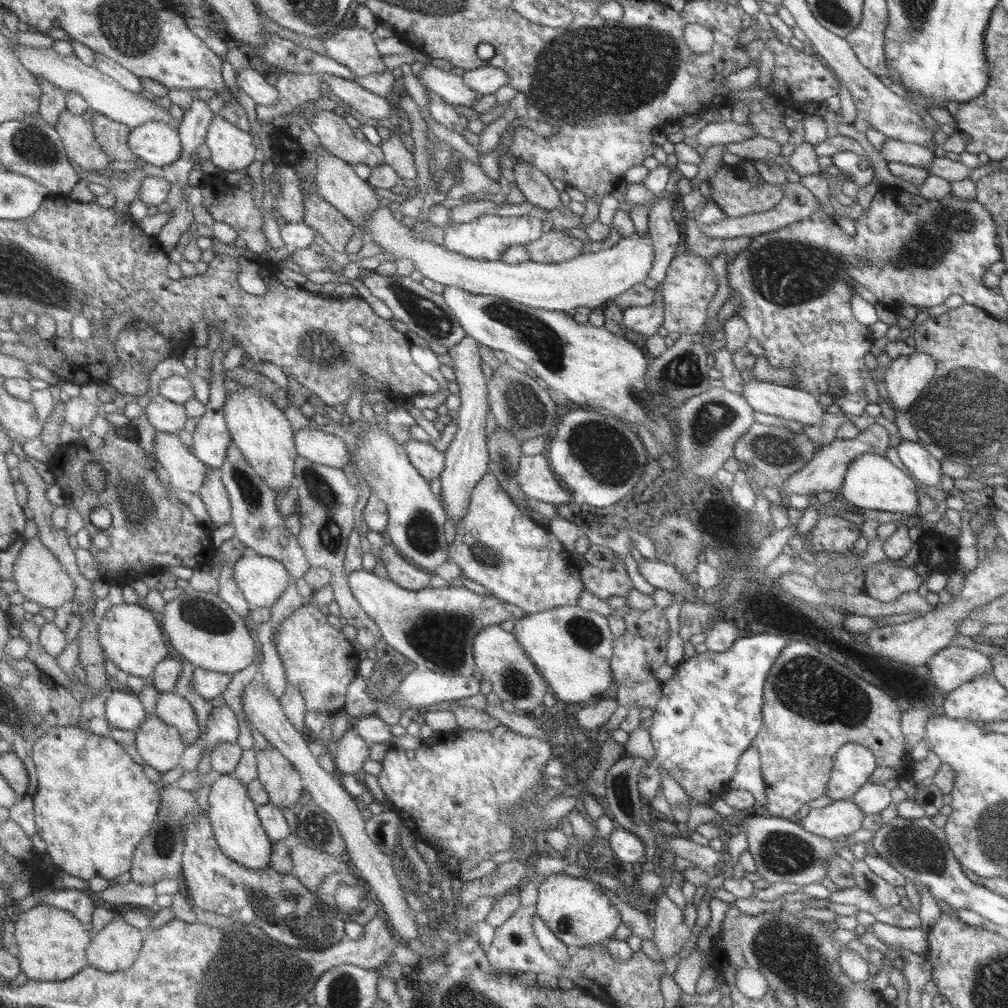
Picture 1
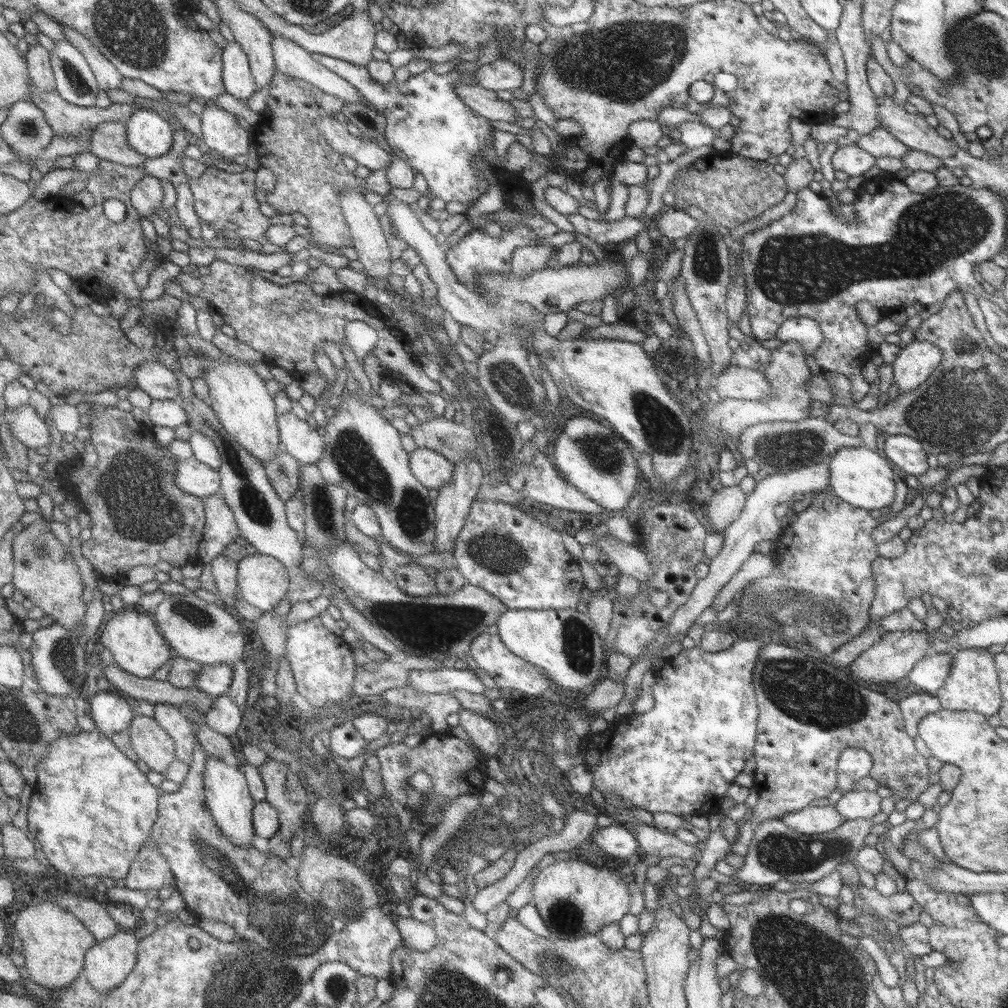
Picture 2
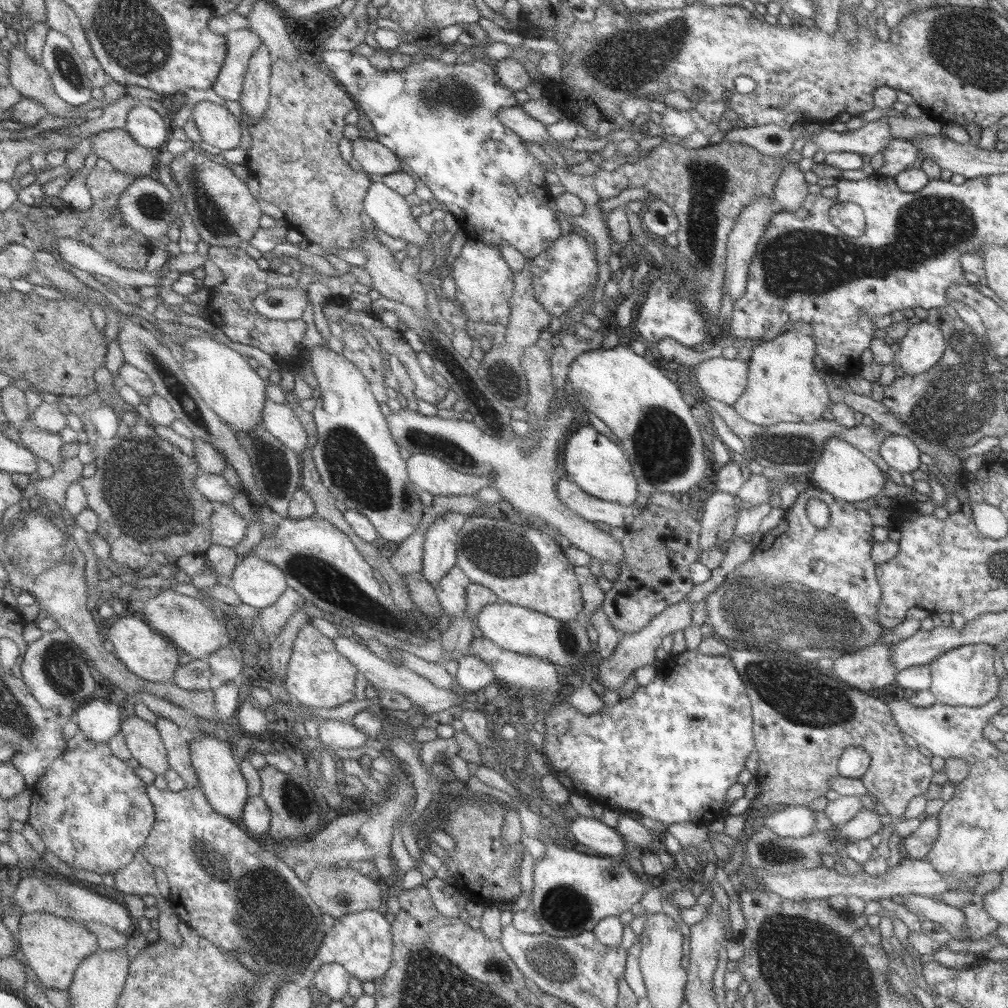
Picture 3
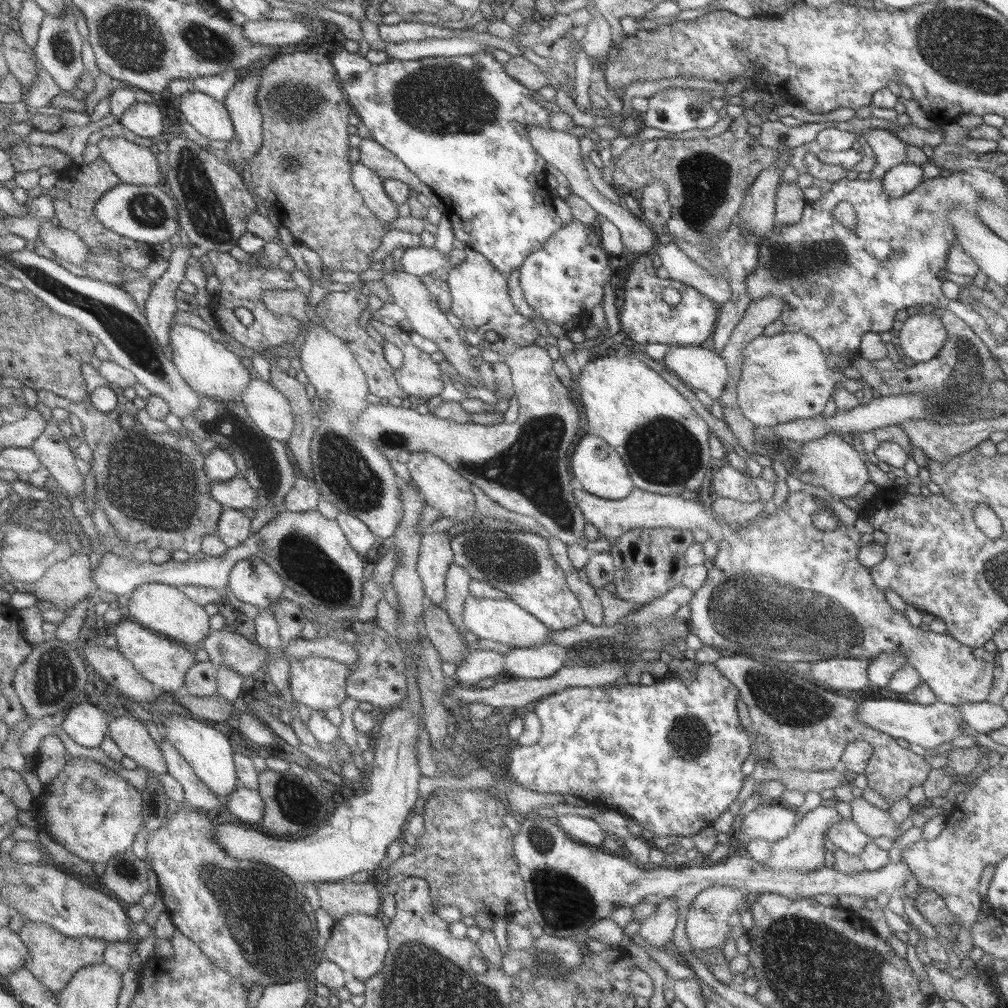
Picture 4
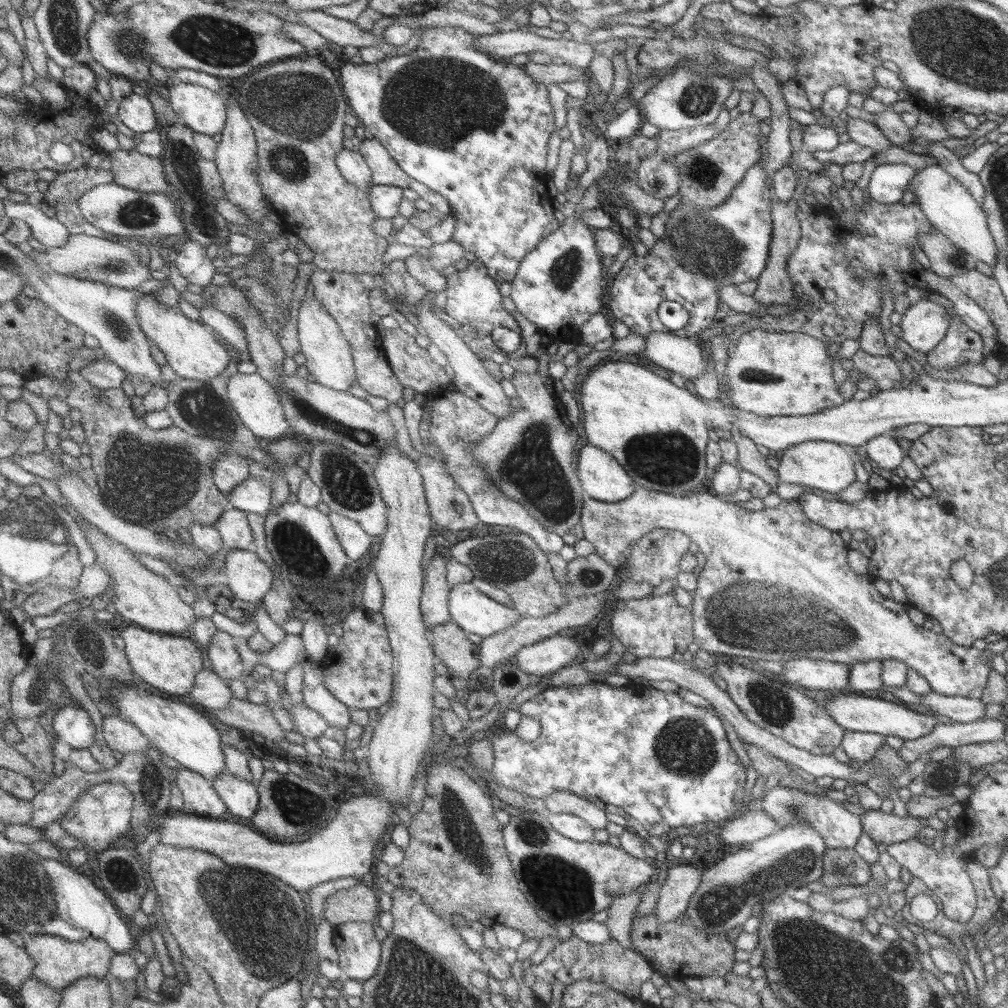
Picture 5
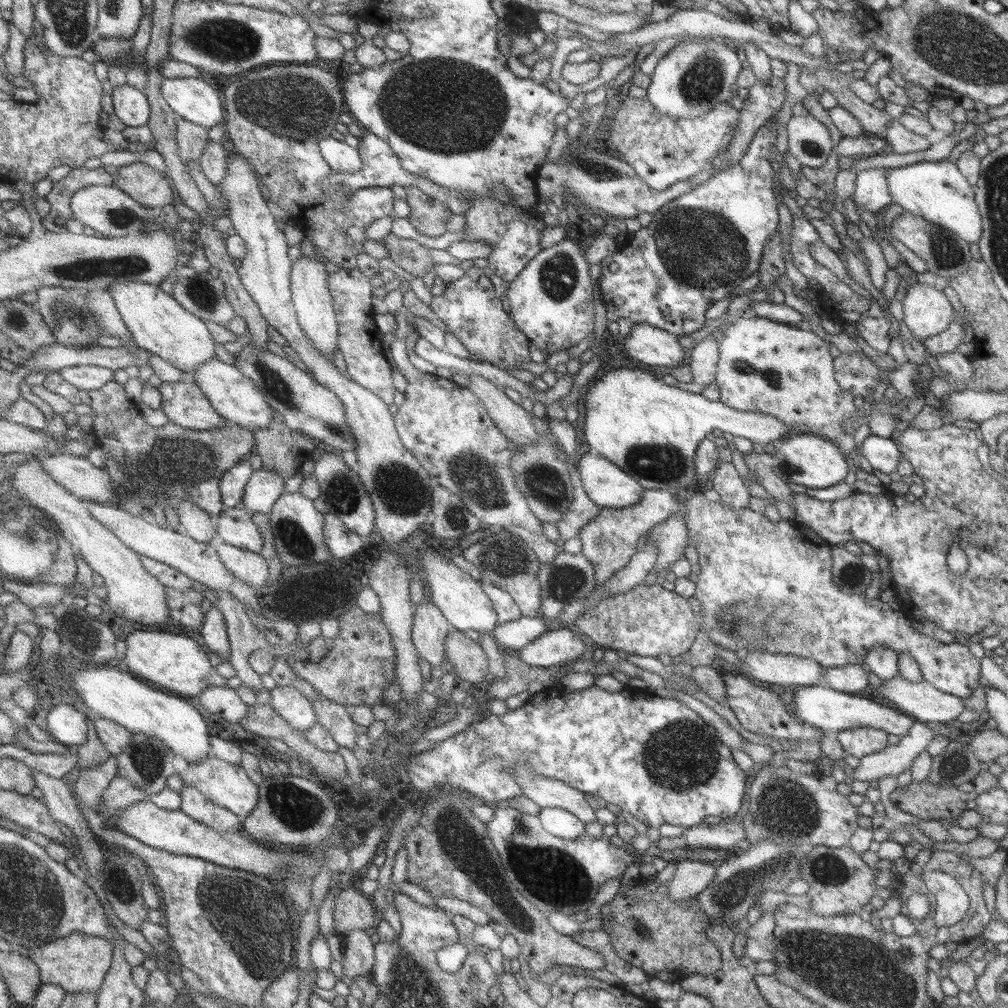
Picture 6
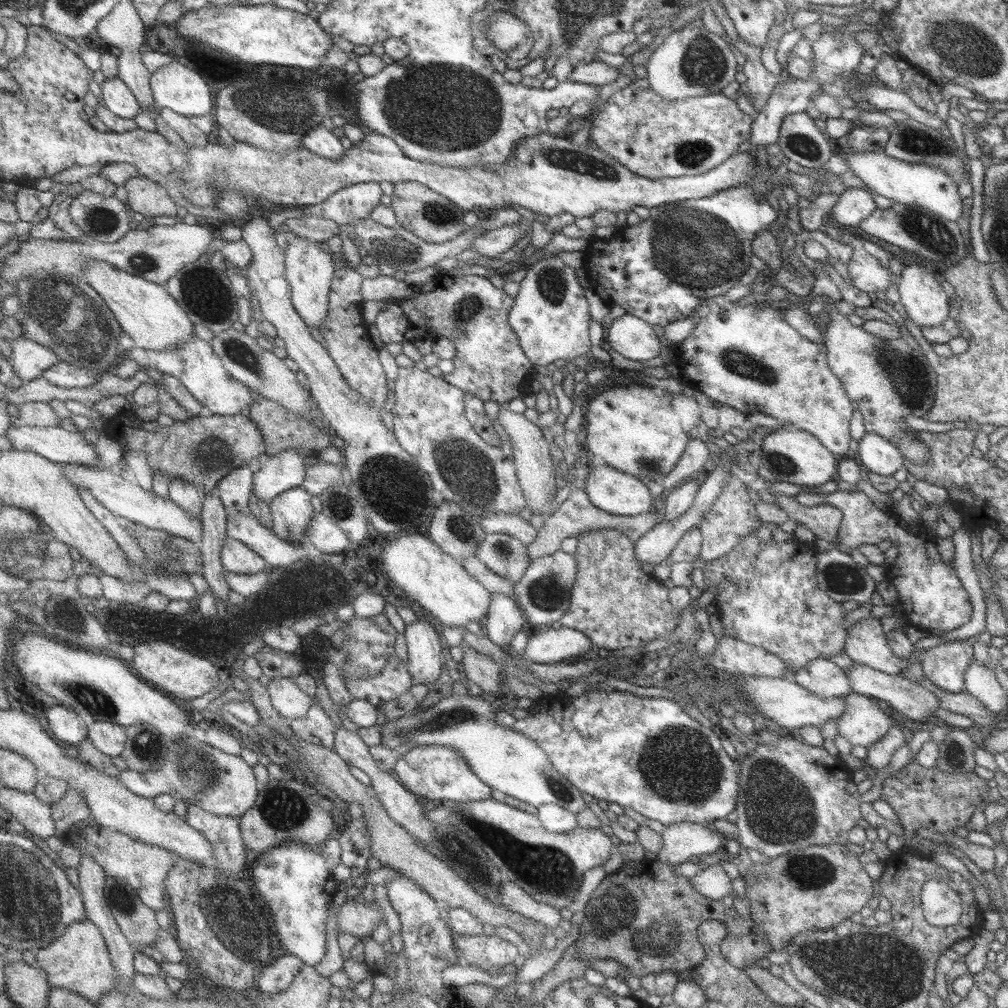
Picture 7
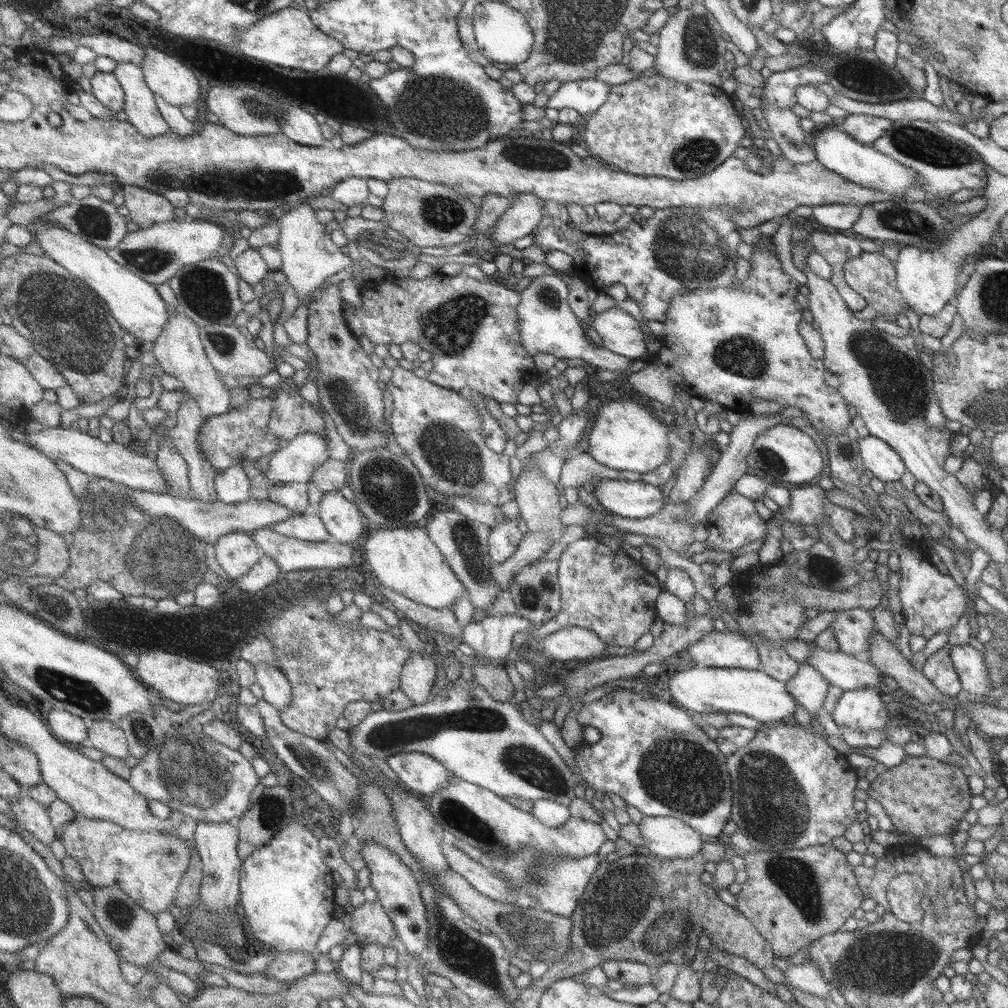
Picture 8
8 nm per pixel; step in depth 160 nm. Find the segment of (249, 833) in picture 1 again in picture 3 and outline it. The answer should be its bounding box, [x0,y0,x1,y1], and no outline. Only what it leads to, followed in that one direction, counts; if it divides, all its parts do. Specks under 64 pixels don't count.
[190,735,250,823]

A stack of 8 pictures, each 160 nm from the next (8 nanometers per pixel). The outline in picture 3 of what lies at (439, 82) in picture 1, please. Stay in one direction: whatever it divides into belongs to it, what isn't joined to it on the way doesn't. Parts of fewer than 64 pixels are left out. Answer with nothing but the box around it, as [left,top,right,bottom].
[497,106,553,149]

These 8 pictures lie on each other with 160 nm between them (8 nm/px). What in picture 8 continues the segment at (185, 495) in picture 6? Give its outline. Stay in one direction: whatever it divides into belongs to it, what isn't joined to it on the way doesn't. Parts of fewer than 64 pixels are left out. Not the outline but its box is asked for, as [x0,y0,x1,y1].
[199,399,283,473]

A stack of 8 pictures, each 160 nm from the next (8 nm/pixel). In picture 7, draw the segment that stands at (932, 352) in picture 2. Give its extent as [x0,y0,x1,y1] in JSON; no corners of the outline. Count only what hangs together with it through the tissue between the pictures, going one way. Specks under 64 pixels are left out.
[893,262,952,328]

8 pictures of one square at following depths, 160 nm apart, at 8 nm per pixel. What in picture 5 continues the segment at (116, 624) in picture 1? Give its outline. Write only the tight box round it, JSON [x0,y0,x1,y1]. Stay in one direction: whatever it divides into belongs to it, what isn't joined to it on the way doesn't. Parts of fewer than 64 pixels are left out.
[119,626,207,696]

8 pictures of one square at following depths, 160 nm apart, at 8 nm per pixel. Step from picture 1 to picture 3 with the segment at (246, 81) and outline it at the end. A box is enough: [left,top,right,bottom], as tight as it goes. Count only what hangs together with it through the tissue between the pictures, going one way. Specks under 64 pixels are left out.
[212,26,262,106]

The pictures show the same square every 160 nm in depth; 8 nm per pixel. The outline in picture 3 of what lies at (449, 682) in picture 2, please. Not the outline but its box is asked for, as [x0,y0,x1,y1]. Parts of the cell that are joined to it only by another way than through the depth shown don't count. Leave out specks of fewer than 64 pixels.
[456,654,498,695]

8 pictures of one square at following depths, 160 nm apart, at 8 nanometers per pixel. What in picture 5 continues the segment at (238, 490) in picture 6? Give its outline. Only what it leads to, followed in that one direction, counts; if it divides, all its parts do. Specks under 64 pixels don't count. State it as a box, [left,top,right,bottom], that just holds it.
[214,451,250,496]

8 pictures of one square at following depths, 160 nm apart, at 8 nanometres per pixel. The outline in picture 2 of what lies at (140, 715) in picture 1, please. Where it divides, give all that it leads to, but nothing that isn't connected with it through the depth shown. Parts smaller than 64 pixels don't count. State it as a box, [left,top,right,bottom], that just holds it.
[87,692,136,737]

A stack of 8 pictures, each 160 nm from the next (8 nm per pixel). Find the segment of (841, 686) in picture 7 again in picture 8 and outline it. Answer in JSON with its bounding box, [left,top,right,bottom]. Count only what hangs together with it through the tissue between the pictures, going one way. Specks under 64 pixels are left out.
[784,662,829,730]

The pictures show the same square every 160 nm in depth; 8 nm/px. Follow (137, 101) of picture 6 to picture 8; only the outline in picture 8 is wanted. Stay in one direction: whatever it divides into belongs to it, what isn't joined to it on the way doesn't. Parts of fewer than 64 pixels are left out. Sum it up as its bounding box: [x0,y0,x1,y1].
[90,71,126,112]

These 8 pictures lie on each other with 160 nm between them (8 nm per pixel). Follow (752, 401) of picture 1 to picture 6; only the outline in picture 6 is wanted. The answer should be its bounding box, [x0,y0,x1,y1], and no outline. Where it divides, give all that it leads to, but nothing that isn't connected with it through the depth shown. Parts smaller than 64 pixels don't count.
[623,324,687,369]

